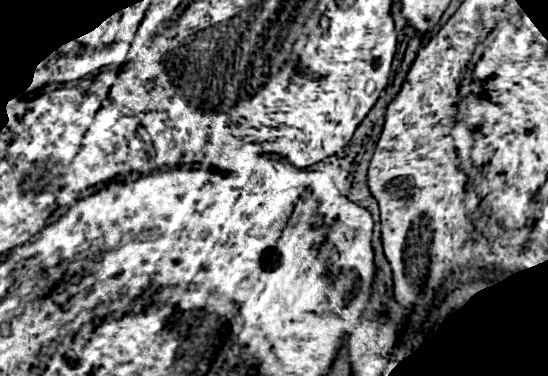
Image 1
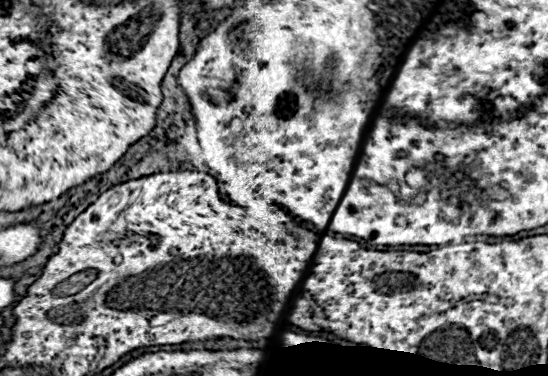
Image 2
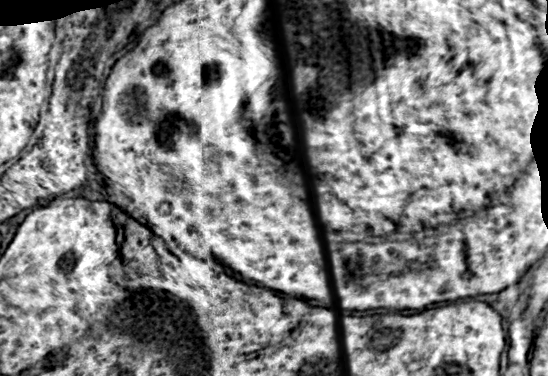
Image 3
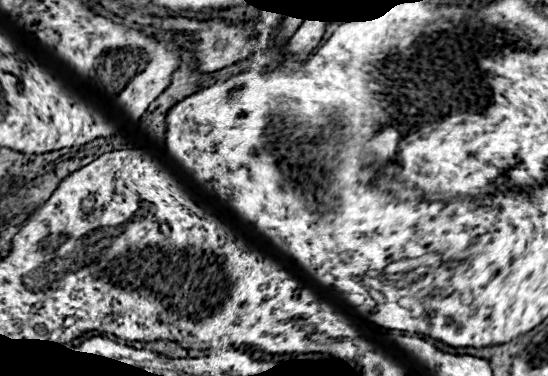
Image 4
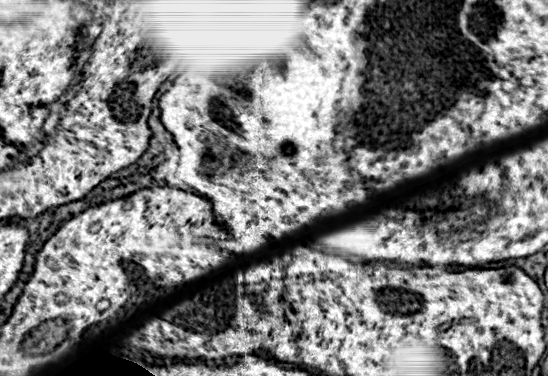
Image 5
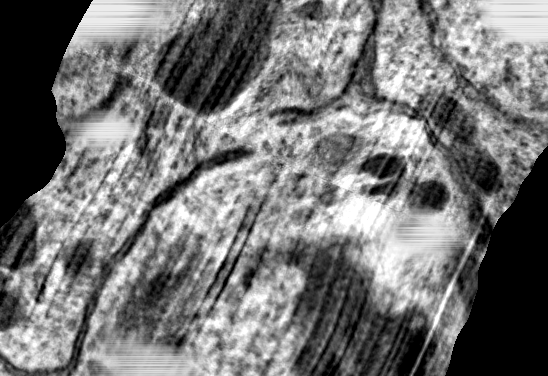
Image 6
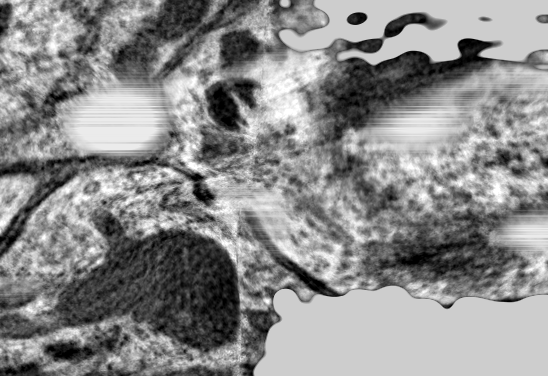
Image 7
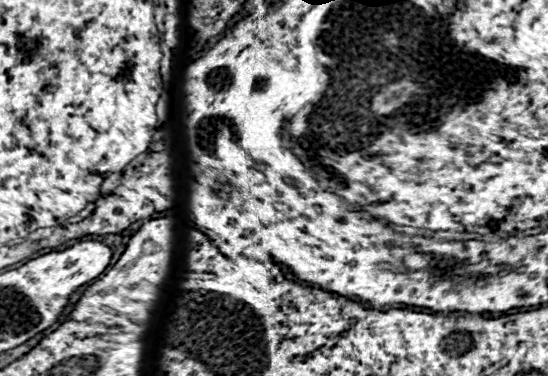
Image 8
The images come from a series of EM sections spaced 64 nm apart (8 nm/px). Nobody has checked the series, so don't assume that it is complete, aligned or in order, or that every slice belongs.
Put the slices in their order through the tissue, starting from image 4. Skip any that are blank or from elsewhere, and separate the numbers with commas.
4, 2, 1, 5, 7, 6, 8, 3

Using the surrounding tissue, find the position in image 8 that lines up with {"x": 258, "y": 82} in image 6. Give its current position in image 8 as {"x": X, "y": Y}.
{"x": 206, "y": 283}

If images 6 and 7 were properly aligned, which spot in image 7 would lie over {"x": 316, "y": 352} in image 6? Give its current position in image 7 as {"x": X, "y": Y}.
{"x": 402, "y": 93}

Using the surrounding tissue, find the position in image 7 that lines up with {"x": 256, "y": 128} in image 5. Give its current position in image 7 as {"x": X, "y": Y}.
{"x": 256, "y": 118}

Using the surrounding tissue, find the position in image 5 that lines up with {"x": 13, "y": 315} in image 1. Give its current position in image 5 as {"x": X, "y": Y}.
{"x": 490, "y": 200}

